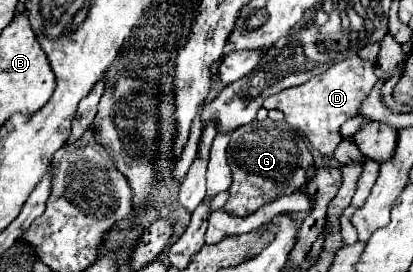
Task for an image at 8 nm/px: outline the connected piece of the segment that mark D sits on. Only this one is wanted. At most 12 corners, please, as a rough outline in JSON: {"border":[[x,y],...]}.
{"border":[[351,56],[265,108],[321,154],[341,142],[377,80]]}

